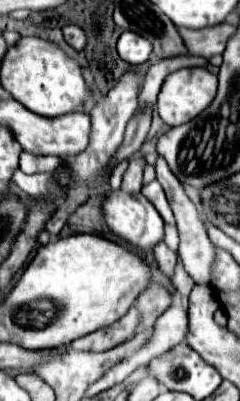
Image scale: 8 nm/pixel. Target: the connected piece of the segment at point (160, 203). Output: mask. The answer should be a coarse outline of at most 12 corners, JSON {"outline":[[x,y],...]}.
{"outline":[[158,181],[144,185],[142,195],[156,207],[166,225],[176,225]]}

